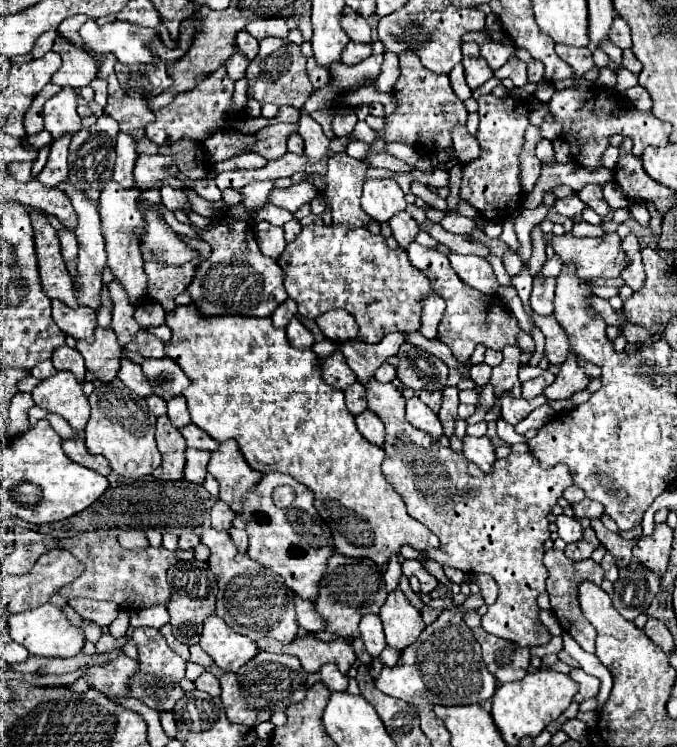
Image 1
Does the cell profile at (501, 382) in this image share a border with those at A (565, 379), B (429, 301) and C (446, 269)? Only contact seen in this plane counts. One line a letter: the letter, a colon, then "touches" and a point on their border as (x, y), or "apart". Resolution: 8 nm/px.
A: apart
B: apart
C: touches (508, 344)

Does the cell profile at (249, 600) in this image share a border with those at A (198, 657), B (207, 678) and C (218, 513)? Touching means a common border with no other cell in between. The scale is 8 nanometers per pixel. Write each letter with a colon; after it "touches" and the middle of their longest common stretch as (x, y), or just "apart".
A: apart
B: apart
C: touches (218, 529)

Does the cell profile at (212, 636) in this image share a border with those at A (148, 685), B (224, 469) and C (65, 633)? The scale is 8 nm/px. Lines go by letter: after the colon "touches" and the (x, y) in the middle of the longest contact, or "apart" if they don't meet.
A: apart
B: apart
C: apart

